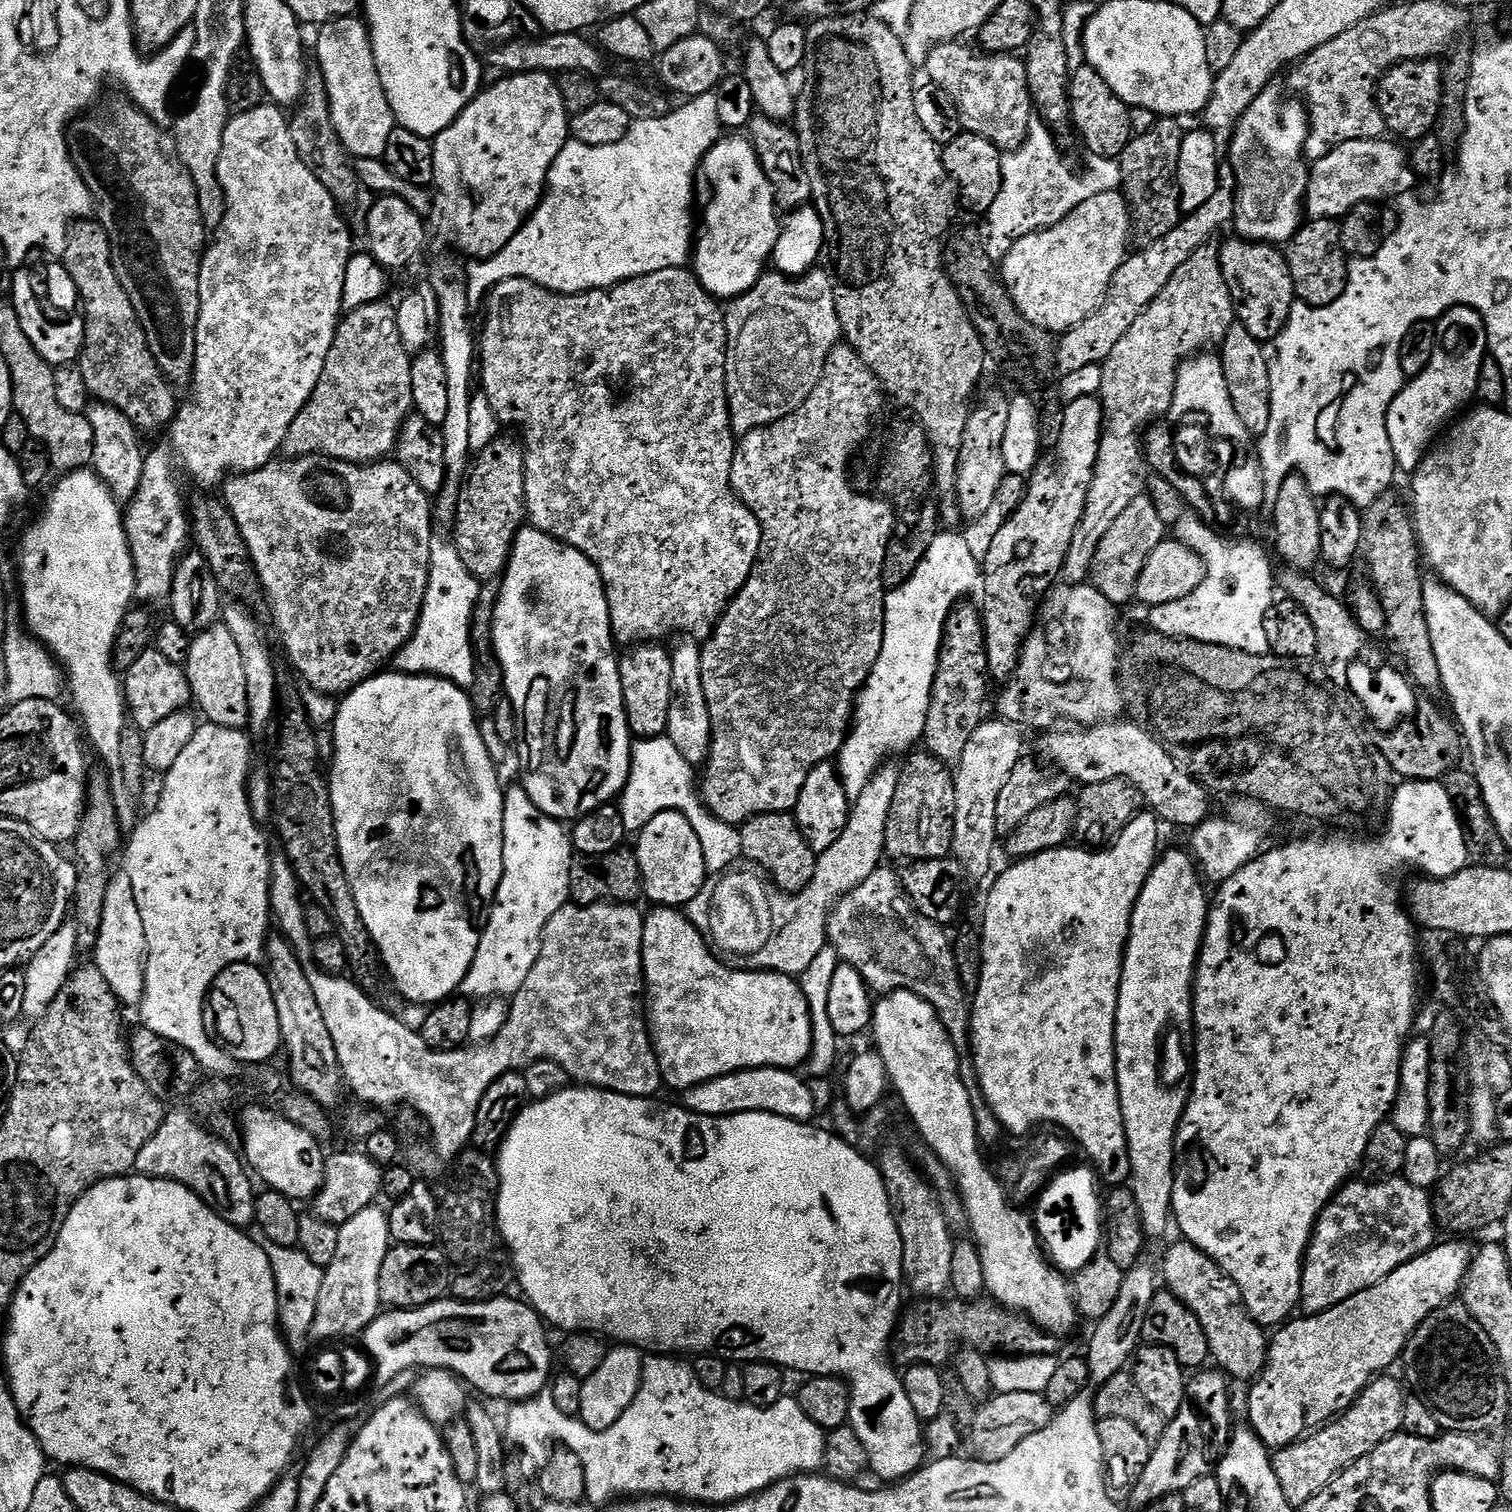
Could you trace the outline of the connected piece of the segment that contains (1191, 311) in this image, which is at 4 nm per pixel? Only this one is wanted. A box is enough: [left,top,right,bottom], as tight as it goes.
[1059,242,1237,585]

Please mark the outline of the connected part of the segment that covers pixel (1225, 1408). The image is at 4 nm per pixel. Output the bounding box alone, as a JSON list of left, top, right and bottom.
[1131,1371,1232,1510]

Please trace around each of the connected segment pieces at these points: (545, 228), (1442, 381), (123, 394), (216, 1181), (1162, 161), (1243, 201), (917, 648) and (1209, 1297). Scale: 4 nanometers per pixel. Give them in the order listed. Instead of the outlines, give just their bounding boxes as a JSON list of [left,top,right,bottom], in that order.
[[465,91,722,309],[1387,304,1488,473],[62,219,178,433],[135,1107,257,1229],[1119,117,1185,246],[1232,86,1310,245],[838,530,982,801],[1162,1243,1270,1381]]

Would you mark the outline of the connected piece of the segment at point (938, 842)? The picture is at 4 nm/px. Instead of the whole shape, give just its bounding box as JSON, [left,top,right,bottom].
[884,751,956,862]

